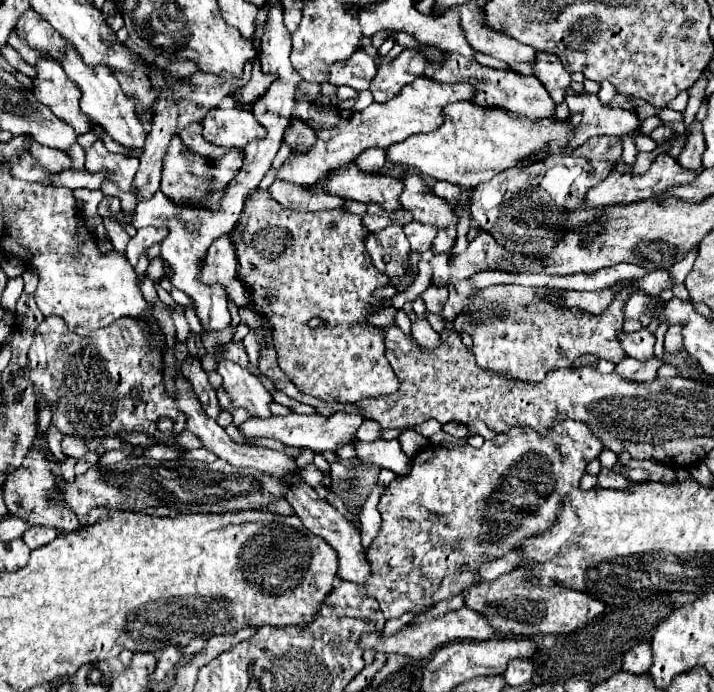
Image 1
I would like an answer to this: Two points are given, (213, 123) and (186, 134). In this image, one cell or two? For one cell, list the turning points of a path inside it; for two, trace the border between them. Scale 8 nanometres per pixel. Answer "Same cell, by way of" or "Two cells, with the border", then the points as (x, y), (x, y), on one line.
Two cells, with the border (200, 122), (200, 125), (203, 125), (204, 139), (208, 140), (208, 143), (212, 143), (212, 145), (227, 148)

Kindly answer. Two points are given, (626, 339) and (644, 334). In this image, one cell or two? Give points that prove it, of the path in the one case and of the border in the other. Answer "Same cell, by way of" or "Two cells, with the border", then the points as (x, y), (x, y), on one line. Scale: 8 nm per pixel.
Same cell, by way of (633, 349), (648, 342)

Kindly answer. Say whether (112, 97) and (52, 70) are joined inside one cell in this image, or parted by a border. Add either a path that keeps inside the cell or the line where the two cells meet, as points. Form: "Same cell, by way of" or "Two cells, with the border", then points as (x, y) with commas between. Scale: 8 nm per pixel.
Two cells, with the border (58, 58), (68, 77), (73, 79), (77, 86), (80, 86), (81, 110), (86, 115), (89, 115), (89, 118), (92, 118), (95, 123)

